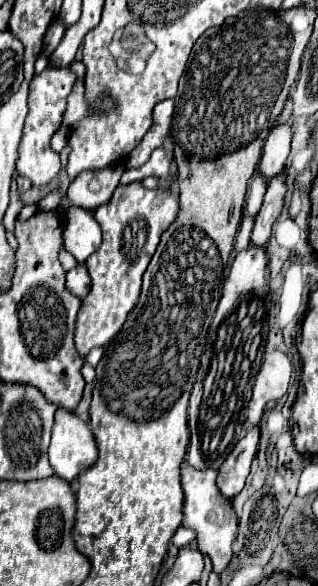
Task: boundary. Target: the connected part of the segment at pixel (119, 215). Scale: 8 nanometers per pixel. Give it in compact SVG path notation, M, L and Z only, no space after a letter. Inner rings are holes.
M142 182L118 186L110 202L94 210L94 218L102 228L102 244L86 260L92 284L88 296L82 298L82 308L76 320L74 342L80 356L86 356L94 346L106 346L114 334L118 334L126 316L138 302L142 274L156 252L160 236L176 220L178 210L178 194L148 190Z

